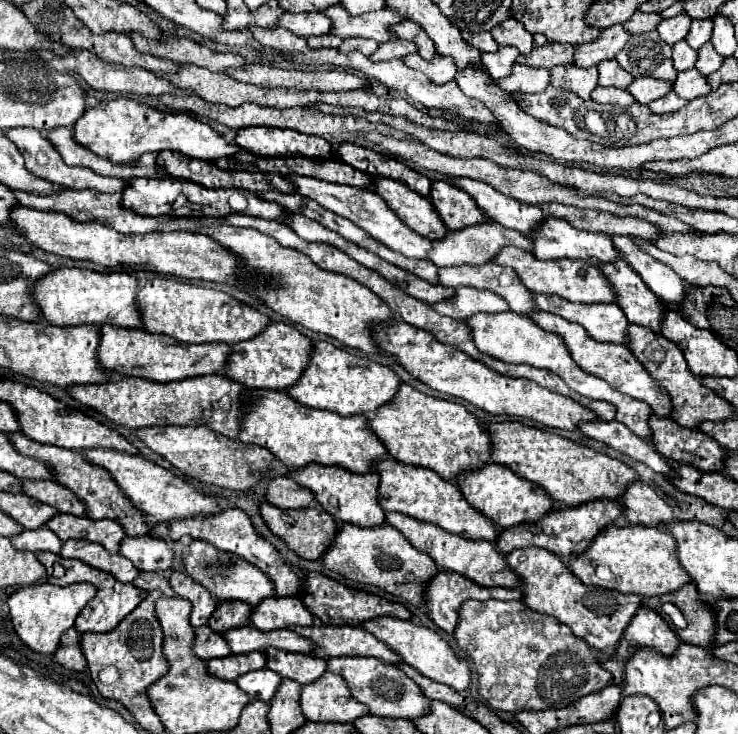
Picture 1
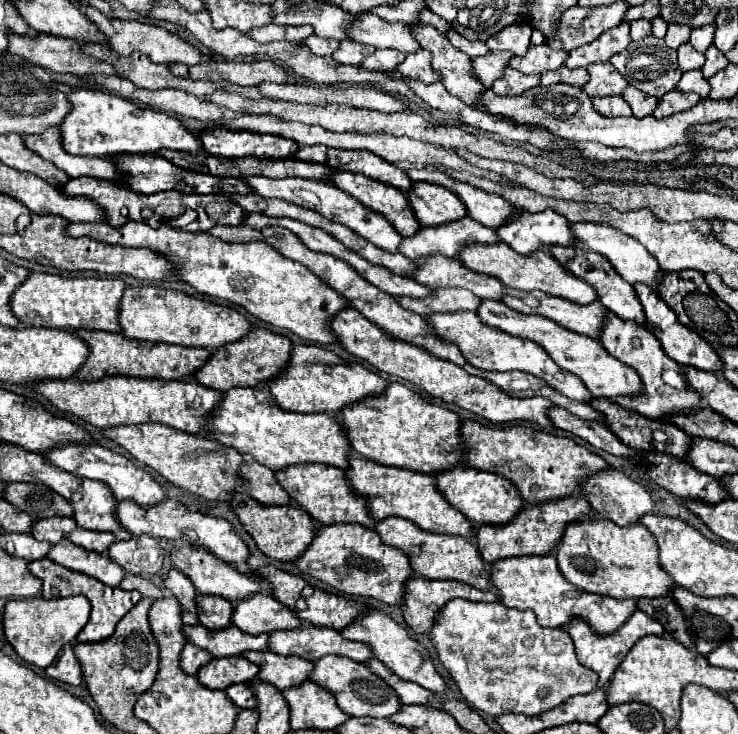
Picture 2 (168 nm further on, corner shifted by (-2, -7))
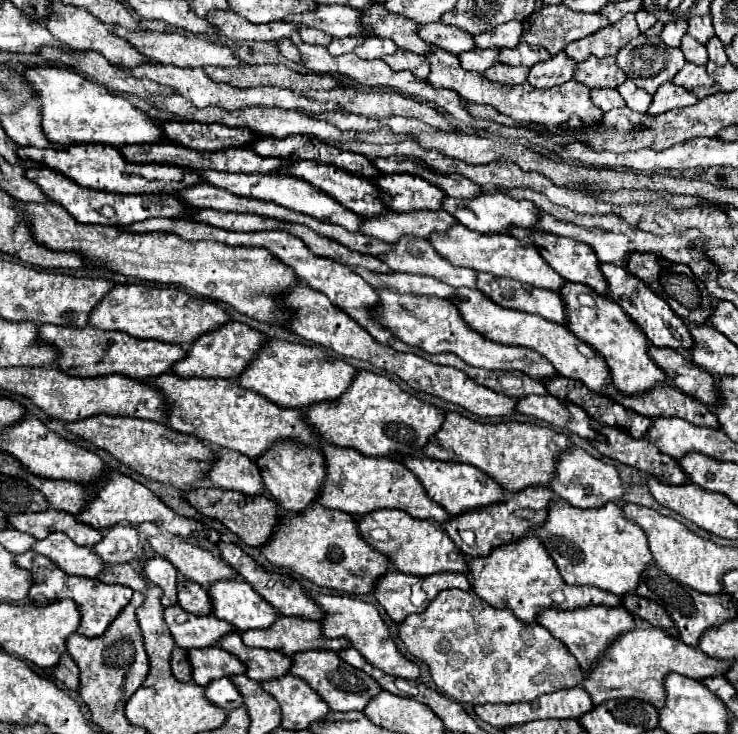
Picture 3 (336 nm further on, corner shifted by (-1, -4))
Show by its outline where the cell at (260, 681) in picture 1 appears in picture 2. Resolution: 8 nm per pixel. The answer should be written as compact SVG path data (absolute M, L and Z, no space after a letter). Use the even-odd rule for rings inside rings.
M237 683L237 685L231 685L225 689L225 693L229 695L229 699L241 707L241 709L255 709L257 705L257 697L253 693L253 689L247 685L247 683Z

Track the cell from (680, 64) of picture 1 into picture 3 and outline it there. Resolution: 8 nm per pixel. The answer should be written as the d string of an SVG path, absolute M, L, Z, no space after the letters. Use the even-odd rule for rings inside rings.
M686 34L686 36L682 38L680 50L684 52L684 56L686 56L688 62L694 62L694 64L706 64L706 62L708 62L706 46L704 46L702 42L698 42L696 38L692 38L690 34Z

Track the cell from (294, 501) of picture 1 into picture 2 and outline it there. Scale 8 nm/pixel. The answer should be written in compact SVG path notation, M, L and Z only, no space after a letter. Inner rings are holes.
M245 463L241 467L241 475L249 483L249 495L257 499L263 505L291 505L291 497L287 491L279 485L275 471L267 469L265 465L259 463Z

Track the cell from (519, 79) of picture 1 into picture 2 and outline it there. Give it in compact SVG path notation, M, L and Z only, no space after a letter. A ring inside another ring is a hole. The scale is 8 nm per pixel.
M507 67L505 75L493 83L491 91L497 95L519 95L531 87L537 87L539 83L541 83L539 75L523 75L519 71Z

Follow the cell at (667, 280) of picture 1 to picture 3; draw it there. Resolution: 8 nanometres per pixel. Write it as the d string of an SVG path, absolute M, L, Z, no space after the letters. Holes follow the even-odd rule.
M542 212L542 222L538 226L546 232L554 232L564 238L574 238L578 242L586 242L600 262L610 262L616 266L624 266L626 258L630 256L628 238L624 234L612 234L600 228L582 228L568 222L558 222L550 214Z

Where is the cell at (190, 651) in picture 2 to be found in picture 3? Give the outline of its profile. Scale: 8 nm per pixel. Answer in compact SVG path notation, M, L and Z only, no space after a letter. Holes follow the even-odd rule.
M176 646L172 650L170 666L172 666L172 674L174 674L176 680L180 680L180 682L190 682L192 680L192 666L190 666L190 662L186 658L186 650Z

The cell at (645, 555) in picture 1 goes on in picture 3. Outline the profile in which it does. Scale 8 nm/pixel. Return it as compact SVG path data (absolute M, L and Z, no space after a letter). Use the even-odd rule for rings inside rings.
M554 498L554 502L548 506L546 522L532 528L532 534L536 534L548 550L564 582L596 586L610 590L616 596L634 592L642 572L646 570L648 562L652 562L644 530L626 520L622 508L614 502L606 502L602 510L582 510L570 506L566 500Z

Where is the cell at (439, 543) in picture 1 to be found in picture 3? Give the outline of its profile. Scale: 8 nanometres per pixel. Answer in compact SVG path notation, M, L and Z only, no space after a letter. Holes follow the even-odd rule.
M374 510L370 514L364 514L358 522L360 536L378 552L382 552L396 570L404 574L414 576L430 576L436 572L464 572L468 574L468 564L464 554L458 550L458 546L448 538L448 534L440 528L440 524L430 520L418 520L412 518L406 512L400 510Z

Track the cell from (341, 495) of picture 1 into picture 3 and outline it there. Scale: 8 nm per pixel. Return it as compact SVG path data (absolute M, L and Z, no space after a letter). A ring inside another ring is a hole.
M282 442L274 450L266 450L262 458L256 458L256 466L262 474L262 484L272 500L288 512L302 512L306 506L316 502L326 476L324 456L318 446L294 446L294 442Z

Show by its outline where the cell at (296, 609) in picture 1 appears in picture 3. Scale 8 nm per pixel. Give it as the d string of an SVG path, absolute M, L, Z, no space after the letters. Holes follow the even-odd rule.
M220 580L214 582L208 590L208 596L212 600L212 614L224 622L230 622L236 630L246 632L246 630L254 630L254 628L266 628L270 626L278 614L276 610L258 594L252 590L252 586L244 580Z

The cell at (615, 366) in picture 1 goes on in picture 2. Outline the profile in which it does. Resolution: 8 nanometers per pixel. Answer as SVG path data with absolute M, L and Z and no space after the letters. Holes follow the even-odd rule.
M485 299L477 313L479 313L481 321L491 325L491 327L497 327L509 335L527 337L527 339L539 343L561 369L581 377L581 381L587 385L587 389L593 393L593 397L615 399L617 395L627 395L627 397L643 395L641 377L637 373L633 373L633 369L629 365L615 361L615 357L611 357L611 353L607 353L603 349L603 345L591 337L571 333L571 331L555 325L555 321L547 321L547 317L515 313L515 309L507 309L501 301L487 301Z

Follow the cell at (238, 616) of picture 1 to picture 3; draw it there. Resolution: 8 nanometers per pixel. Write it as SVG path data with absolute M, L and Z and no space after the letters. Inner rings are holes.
M178 578L178 604L190 612L190 614L210 614L212 612L212 604L208 598L208 592L198 586L196 582L190 582L188 578Z

